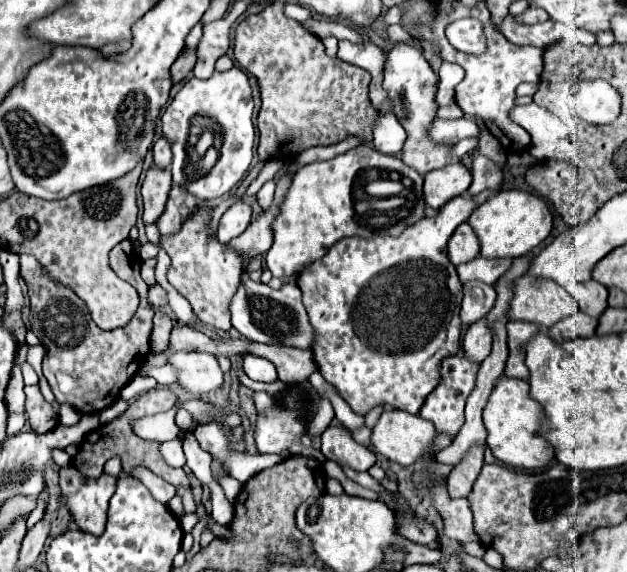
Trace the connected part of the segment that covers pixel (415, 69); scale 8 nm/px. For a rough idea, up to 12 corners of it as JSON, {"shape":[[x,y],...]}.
{"shape":[[398,43],[384,89],[408,133],[400,159],[420,175],[448,165],[428,131],[438,77],[422,51]]}

